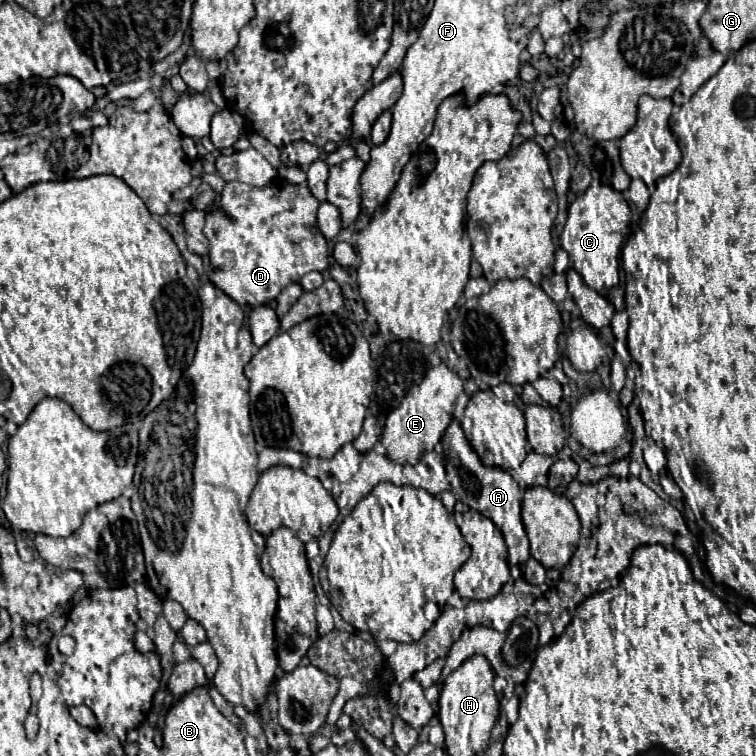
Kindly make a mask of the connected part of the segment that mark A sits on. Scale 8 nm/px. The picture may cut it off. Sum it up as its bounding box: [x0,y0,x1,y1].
[442,419,530,565]

